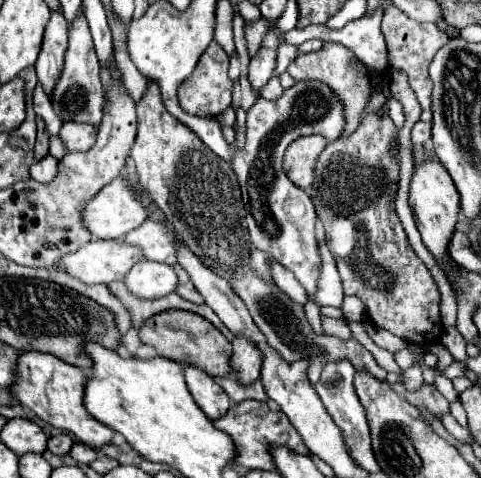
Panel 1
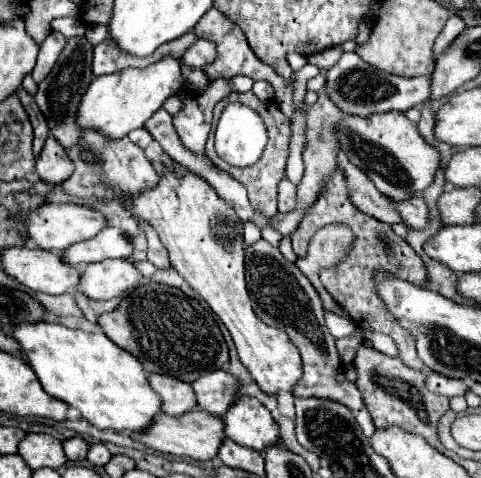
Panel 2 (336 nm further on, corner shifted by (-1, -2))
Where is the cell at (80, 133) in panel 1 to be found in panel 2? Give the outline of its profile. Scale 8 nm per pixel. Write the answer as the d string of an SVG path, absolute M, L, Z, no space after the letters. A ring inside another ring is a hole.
M48 137L42 153L36 159L36 173L40 175L40 179L50 185L60 185L68 179L68 175L72 175L72 171L74 163L66 155L66 149L60 147L54 137Z

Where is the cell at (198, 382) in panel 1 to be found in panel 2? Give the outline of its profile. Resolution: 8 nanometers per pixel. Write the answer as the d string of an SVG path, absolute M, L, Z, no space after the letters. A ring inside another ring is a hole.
M148 375L148 383L160 395L164 413L182 415L196 407L196 397L188 383L172 379L170 375Z

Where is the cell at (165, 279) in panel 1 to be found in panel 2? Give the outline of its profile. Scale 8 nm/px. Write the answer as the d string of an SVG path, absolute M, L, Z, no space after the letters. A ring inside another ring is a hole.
M126 259L92 263L82 269L78 291L94 301L108 301L132 289L142 275Z

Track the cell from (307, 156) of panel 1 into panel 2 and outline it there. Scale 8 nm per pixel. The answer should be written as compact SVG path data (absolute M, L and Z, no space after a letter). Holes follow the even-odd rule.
M246 91L246 93L231 93L228 97L218 102L214 108L211 130L206 143L206 154L218 168L221 168L234 179L244 184L246 189L248 189L248 199L250 199L254 211L260 211L262 215L272 217L272 215L278 213L276 195L278 195L278 183L280 183L280 179L282 179L284 173L286 173L288 141L290 141L290 121L288 121L288 117L280 111L280 107L278 107L276 101L260 101L252 91ZM233 102L240 102L248 105L248 107L252 107L252 109L256 109L256 113L262 117L262 121L264 121L264 125L266 125L266 129L268 129L268 143L266 143L266 147L264 147L264 151L262 151L260 161L256 161L252 167L239 169L228 165L228 163L218 156L214 147L214 135L221 113L226 105Z

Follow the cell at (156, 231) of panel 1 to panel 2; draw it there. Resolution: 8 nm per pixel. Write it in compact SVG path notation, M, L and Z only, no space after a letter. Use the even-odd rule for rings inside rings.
M104 229L100 235L74 243L66 251L62 251L64 263L78 267L106 259L124 259L132 253L132 243L120 229Z

